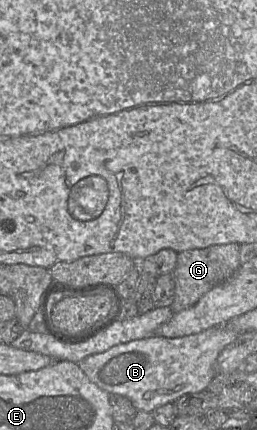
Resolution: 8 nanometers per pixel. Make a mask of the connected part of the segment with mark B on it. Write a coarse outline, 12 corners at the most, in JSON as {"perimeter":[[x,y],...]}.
{"perimeter":[[154,334],[78,364],[152,413],[205,390],[238,336]]}

